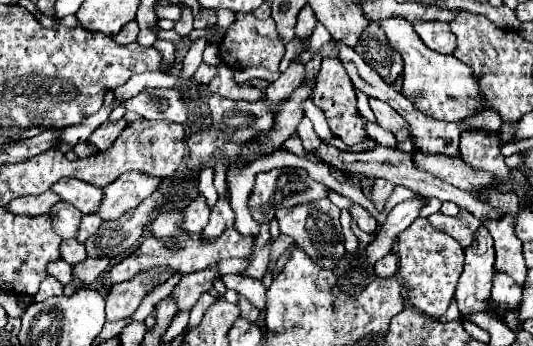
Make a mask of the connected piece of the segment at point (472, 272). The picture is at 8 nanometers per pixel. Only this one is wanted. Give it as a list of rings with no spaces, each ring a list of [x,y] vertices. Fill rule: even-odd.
[[[484,226],[478,228],[470,248],[464,250],[466,262],[456,286],[456,304],[462,316],[484,312],[490,302],[494,276],[494,240]]]

